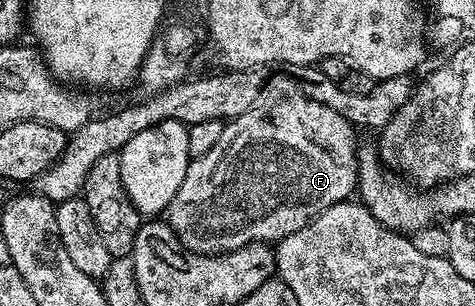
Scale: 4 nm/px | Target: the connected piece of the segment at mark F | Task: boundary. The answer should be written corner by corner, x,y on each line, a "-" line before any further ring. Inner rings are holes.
284,77
280,81
272,82
267,94
263,99
260,99
259,106
250,109
249,112
242,113
236,119
227,120
222,129
222,137
218,137
218,141
214,141
214,149
210,149
210,153
206,153
202,157
191,160
181,188
174,195
174,199
170,201
166,212
166,222
174,234
180,238
180,244
184,249
193,251
195,255
224,255
228,251
237,251
252,243
275,245
280,240
290,237
290,233
298,233
298,229
305,227
311,219
318,218
326,209
330,209
330,205
345,202
351,196
348,194
351,191
353,194
357,190
356,178
358,177
360,160
356,135
358,135
357,128
353,127
350,121
346,121
346,117
342,117
342,113
330,109
325,103
309,99
299,87
293,84
291,79

